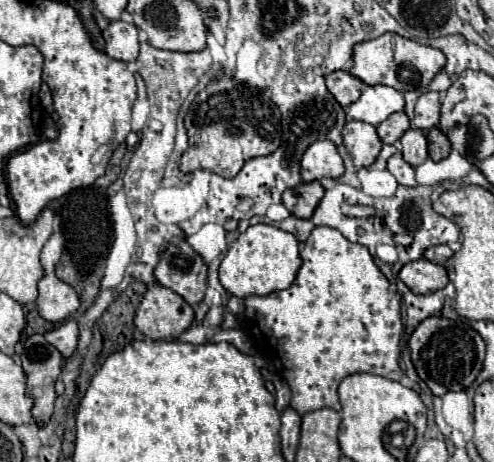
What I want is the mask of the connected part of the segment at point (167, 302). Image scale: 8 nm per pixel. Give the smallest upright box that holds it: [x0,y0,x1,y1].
[135,284,193,340]

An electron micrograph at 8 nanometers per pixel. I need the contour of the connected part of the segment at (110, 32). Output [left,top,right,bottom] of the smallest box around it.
[103,20,139,62]

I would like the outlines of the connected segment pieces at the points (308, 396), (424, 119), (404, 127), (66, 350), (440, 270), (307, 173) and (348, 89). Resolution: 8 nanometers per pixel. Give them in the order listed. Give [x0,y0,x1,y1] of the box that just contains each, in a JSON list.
[[245,228,401,416],[413,92,439,130],[377,112,411,144],[45,320,79,358],[399,258,449,294],[301,140,343,182],[327,70,365,106]]

